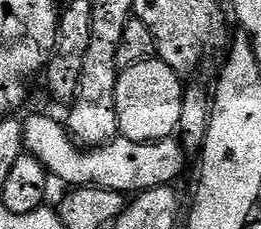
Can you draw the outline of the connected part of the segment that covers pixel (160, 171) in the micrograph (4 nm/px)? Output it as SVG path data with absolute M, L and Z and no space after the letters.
M30 116L25 117L24 123L27 153L36 157L55 181L63 180L66 186L93 186L123 194L137 194L173 185L173 180L186 168L187 153L174 138L152 142L119 138L108 144L83 147L70 135L69 127L63 121L61 124L50 116Z

